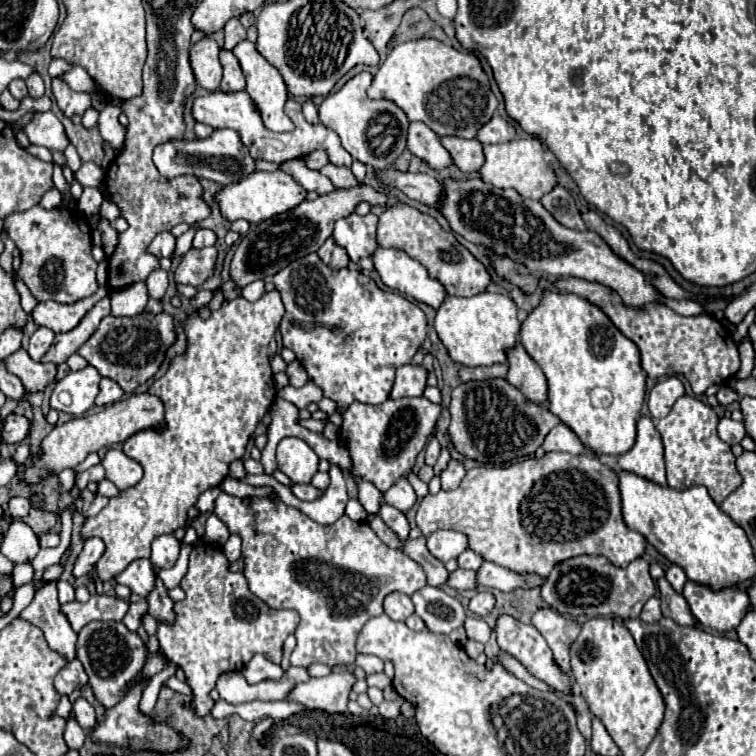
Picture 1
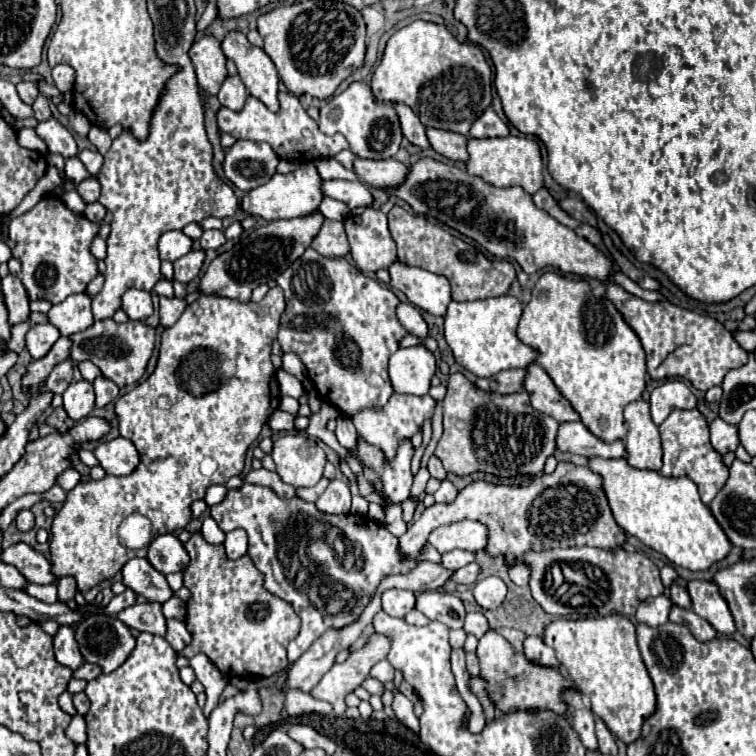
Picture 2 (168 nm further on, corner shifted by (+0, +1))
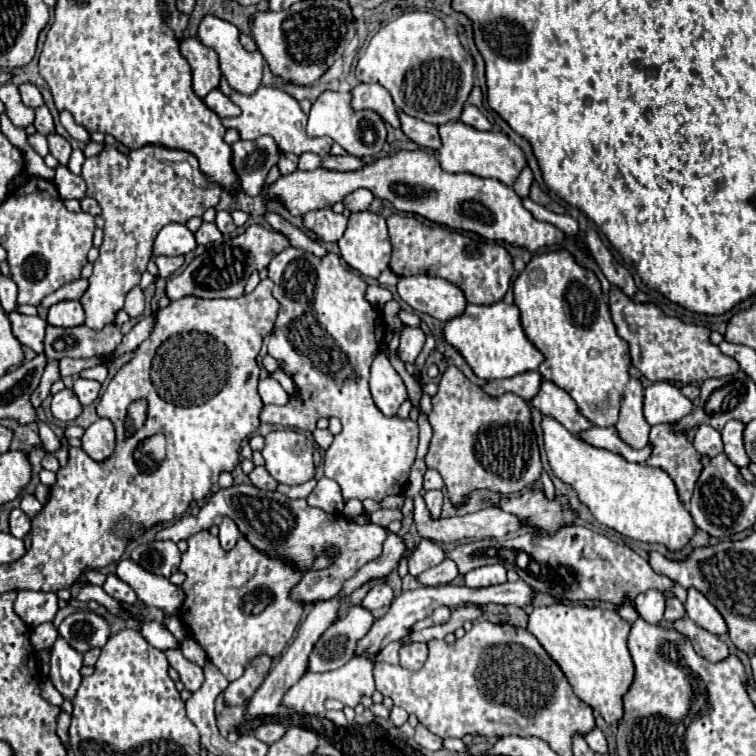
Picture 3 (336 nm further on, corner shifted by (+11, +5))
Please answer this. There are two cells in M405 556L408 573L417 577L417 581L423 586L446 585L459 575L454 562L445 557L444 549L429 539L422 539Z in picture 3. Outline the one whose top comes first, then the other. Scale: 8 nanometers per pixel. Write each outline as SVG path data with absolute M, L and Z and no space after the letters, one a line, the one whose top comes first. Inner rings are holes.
M425 538L413 548L413 551L409 551L405 556L408 573L413 577L417 577L430 567L435 567L446 558L444 549L437 542Z
M445 558L435 567L430 567L427 571L417 575L417 581L423 586L446 585L446 583L452 583L458 575L458 569L454 566L454 562Z

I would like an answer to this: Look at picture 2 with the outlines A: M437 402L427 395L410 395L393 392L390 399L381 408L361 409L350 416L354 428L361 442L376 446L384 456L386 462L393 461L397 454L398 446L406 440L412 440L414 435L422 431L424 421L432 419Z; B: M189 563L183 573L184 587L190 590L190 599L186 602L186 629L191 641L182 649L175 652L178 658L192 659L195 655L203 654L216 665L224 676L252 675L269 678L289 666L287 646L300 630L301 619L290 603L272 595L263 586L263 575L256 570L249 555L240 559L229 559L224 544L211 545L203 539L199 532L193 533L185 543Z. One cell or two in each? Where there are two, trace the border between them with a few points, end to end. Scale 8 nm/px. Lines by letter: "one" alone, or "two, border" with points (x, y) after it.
A: one
B: one

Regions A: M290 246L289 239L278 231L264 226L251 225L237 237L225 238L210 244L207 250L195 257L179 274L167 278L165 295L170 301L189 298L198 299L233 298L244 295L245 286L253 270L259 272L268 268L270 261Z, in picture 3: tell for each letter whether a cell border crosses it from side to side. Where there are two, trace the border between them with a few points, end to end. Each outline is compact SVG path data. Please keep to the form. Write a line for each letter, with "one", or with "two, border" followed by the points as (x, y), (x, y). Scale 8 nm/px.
A: one

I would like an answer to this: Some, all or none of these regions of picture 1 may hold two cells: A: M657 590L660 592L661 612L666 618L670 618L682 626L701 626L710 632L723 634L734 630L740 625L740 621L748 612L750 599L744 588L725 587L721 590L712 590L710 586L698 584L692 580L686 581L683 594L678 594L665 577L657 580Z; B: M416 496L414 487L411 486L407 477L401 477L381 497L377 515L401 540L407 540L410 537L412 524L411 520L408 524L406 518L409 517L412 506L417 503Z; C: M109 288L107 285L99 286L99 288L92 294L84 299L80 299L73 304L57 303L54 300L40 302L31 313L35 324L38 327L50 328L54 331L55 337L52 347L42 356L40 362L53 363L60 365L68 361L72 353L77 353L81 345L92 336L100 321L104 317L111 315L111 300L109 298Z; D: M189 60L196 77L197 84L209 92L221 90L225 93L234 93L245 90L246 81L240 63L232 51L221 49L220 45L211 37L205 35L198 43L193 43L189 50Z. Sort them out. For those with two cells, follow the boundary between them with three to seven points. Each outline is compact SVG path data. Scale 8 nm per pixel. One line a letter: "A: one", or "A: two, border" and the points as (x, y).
A: two, border (683, 594), (691, 610), (698, 625)
B: two, border (384, 496), (388, 503), (407, 514)
C: two, border (108, 297), (103, 297), (72, 329), (55, 334)
D: two, border (221, 49), (218, 55), (222, 68), (219, 88)

